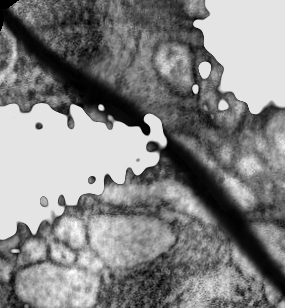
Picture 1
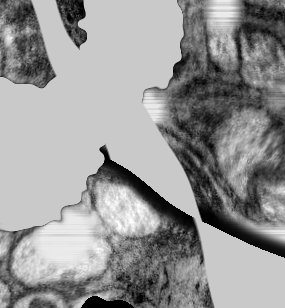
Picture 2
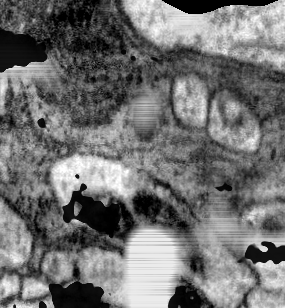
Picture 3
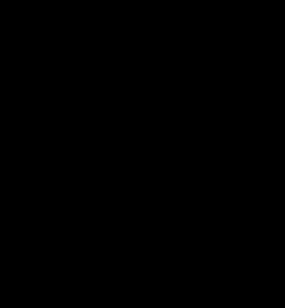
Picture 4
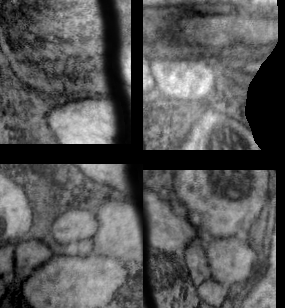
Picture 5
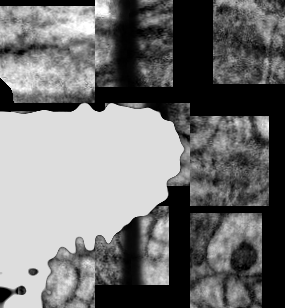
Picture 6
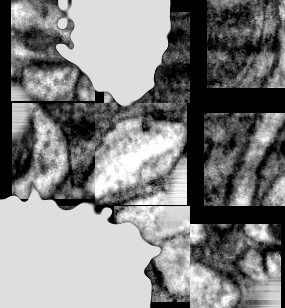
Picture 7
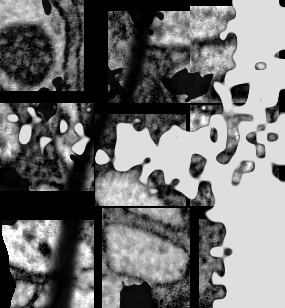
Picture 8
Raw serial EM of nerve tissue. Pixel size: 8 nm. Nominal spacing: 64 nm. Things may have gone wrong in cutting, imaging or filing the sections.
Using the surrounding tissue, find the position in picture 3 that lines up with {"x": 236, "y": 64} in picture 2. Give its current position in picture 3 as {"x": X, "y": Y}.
{"x": 203, "y": 110}

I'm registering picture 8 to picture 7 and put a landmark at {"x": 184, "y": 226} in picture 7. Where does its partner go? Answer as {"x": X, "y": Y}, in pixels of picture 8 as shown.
{"x": 115, "y": 263}

